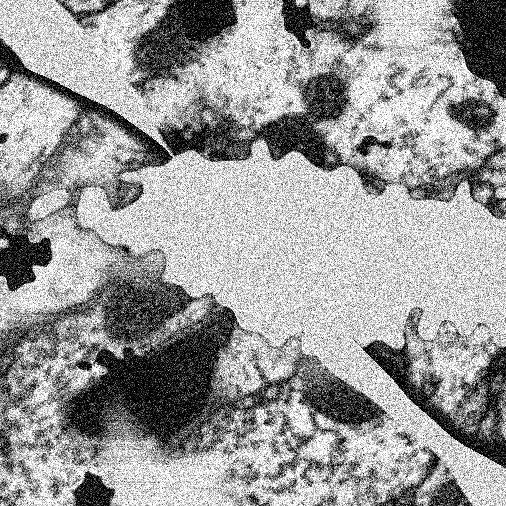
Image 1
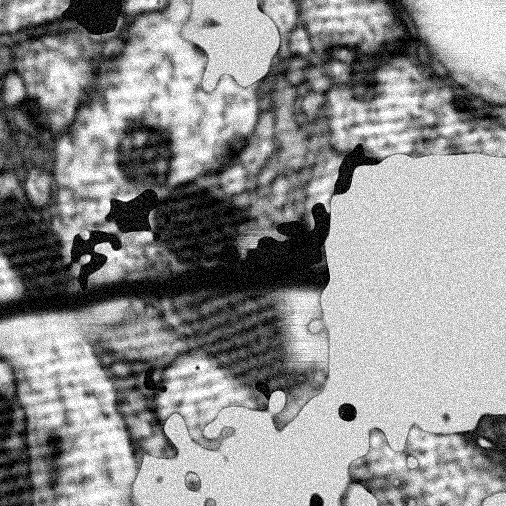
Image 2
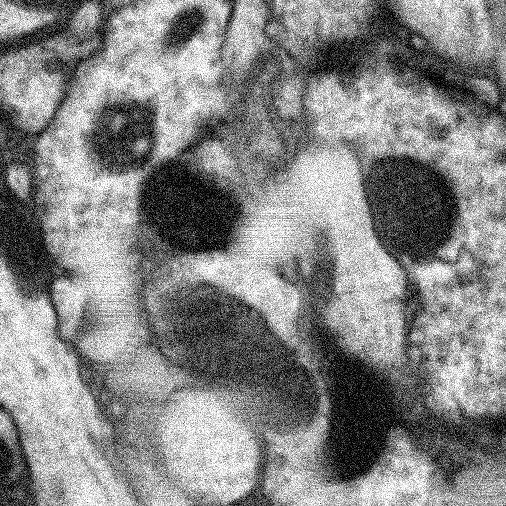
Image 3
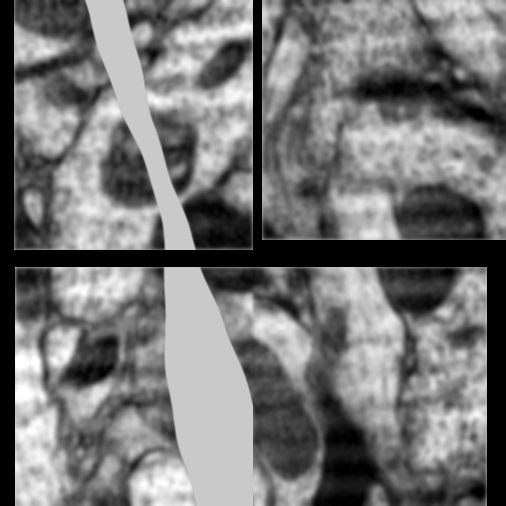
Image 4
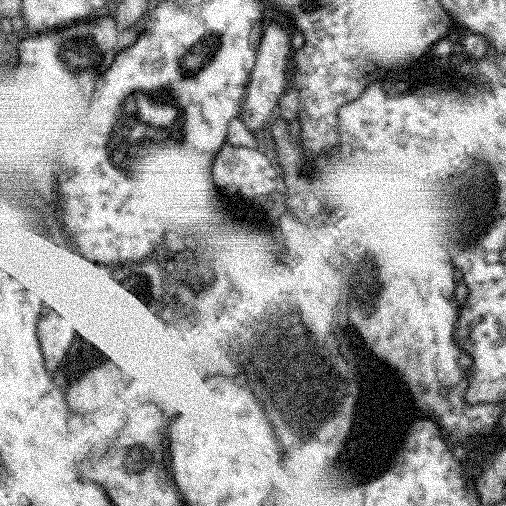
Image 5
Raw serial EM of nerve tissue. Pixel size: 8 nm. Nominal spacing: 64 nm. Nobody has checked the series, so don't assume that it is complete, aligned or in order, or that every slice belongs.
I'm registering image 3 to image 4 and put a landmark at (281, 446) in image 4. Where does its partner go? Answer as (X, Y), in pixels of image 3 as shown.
(274, 402)

